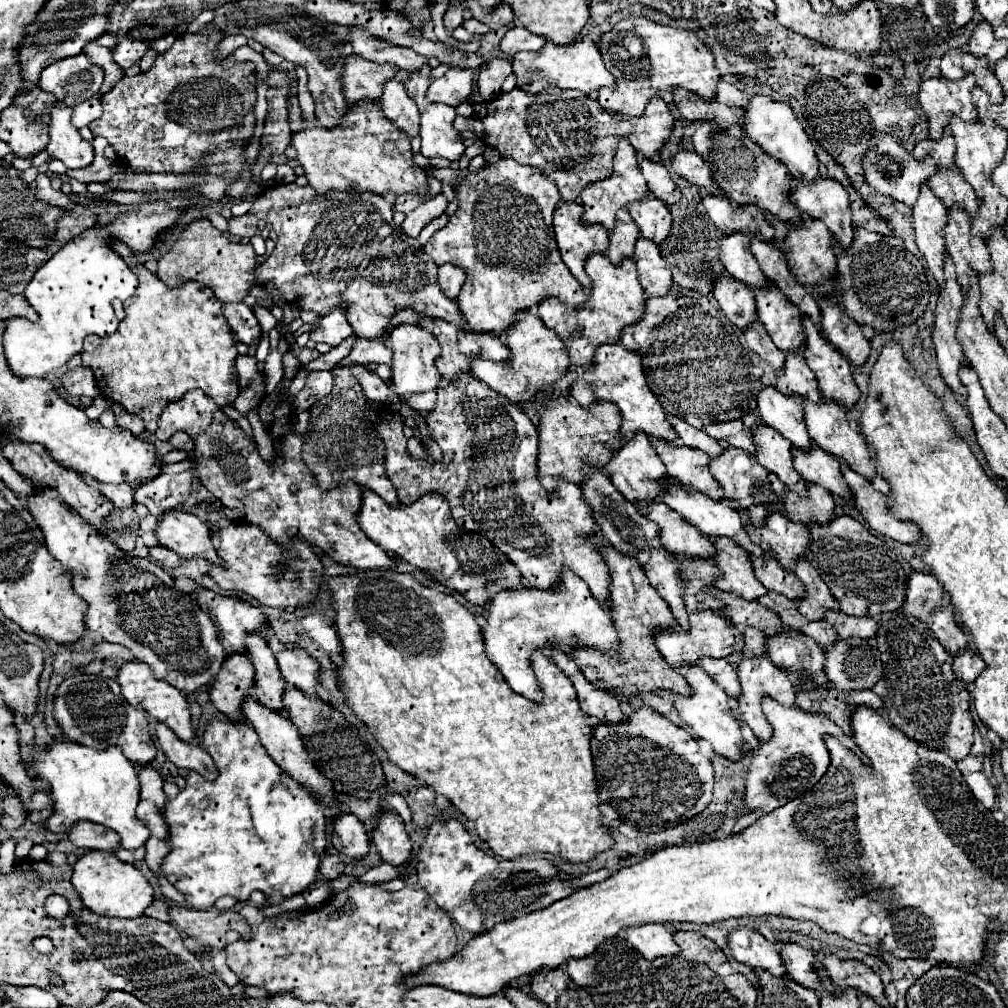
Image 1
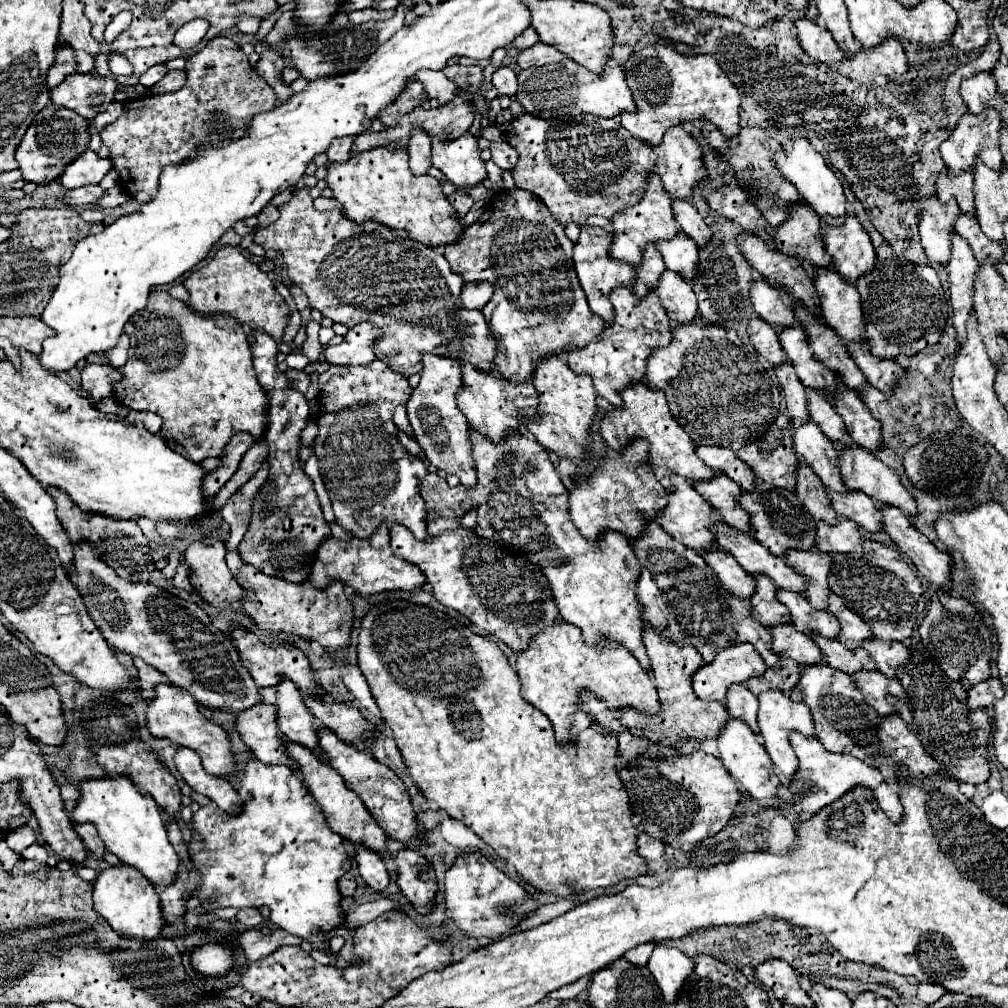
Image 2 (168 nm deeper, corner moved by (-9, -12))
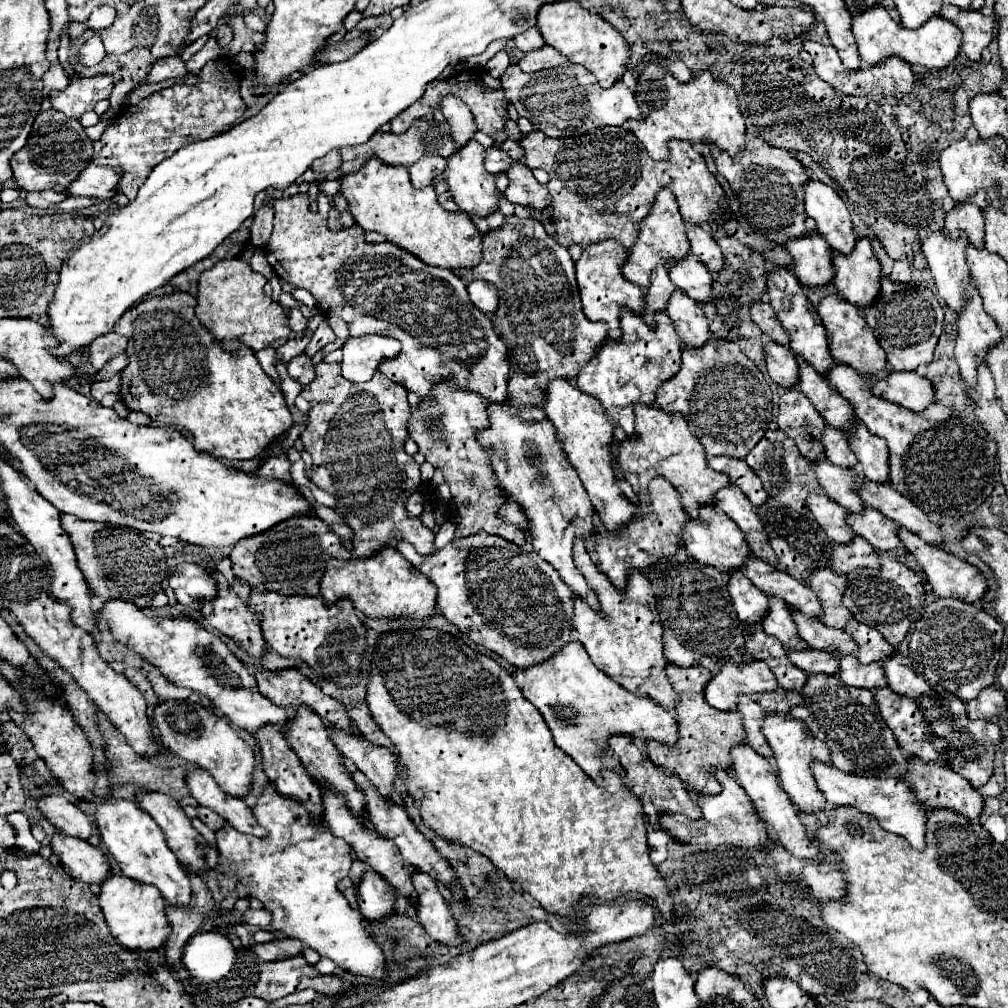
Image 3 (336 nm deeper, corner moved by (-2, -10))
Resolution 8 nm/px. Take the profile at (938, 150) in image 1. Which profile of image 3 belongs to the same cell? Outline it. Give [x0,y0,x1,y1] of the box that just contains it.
[945,202,983,246]

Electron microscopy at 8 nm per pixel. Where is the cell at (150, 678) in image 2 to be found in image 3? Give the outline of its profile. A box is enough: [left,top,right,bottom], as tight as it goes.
[141,664,193,700]

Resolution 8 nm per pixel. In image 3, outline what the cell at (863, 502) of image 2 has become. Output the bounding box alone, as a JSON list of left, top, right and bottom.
[847,506,907,554]

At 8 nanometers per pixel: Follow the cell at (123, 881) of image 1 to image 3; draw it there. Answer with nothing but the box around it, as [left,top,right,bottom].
[99,874,169,950]

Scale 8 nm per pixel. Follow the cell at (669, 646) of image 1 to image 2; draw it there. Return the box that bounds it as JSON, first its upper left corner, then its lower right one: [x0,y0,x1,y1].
[692,644,766,702]

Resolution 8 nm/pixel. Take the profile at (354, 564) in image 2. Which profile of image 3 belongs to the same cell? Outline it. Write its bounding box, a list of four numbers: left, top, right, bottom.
[319,544,435,618]

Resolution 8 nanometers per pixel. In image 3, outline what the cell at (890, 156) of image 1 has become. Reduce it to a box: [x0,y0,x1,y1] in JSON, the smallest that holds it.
[921,230,969,312]

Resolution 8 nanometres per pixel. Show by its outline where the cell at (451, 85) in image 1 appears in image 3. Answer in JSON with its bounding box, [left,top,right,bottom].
[339,118,457,176]

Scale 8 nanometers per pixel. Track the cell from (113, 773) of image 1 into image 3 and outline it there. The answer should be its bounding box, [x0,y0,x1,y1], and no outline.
[95,798,191,906]

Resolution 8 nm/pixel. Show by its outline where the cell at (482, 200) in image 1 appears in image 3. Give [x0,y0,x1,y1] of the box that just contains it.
[459,216,607,406]

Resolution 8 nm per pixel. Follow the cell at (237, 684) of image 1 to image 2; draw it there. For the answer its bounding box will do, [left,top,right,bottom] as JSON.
[236,704,298,770]

